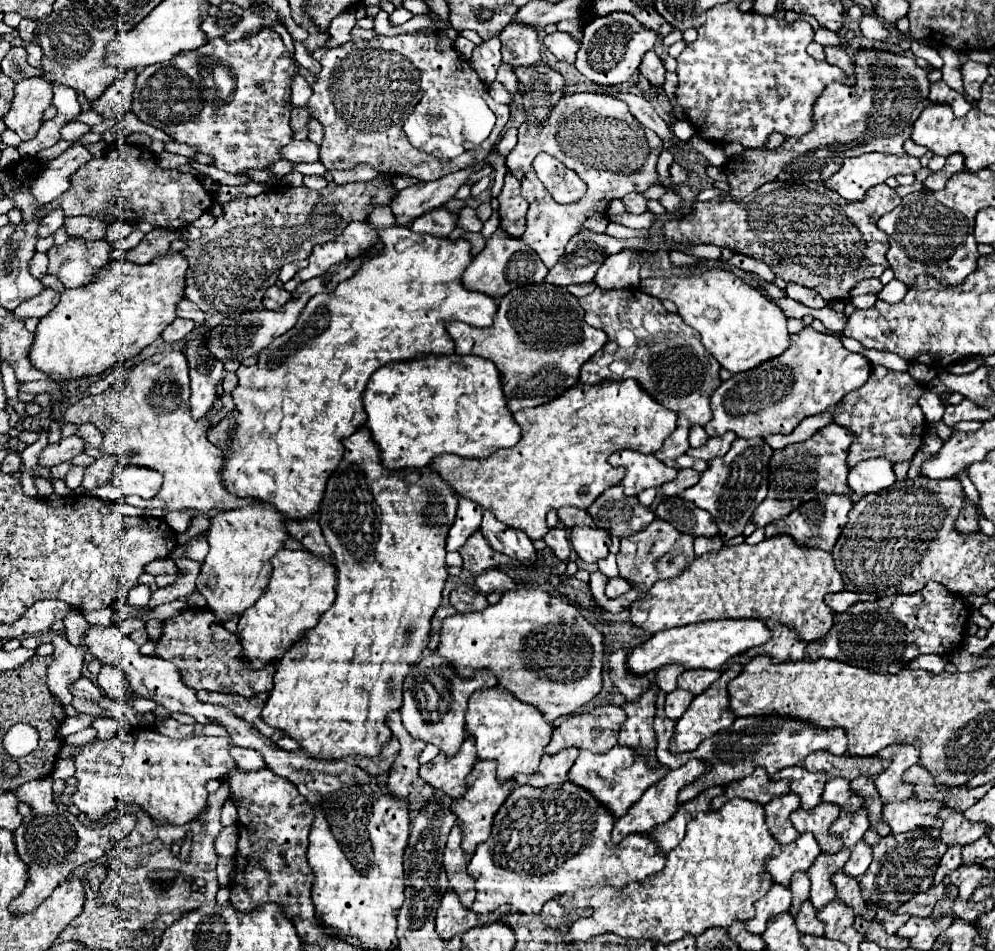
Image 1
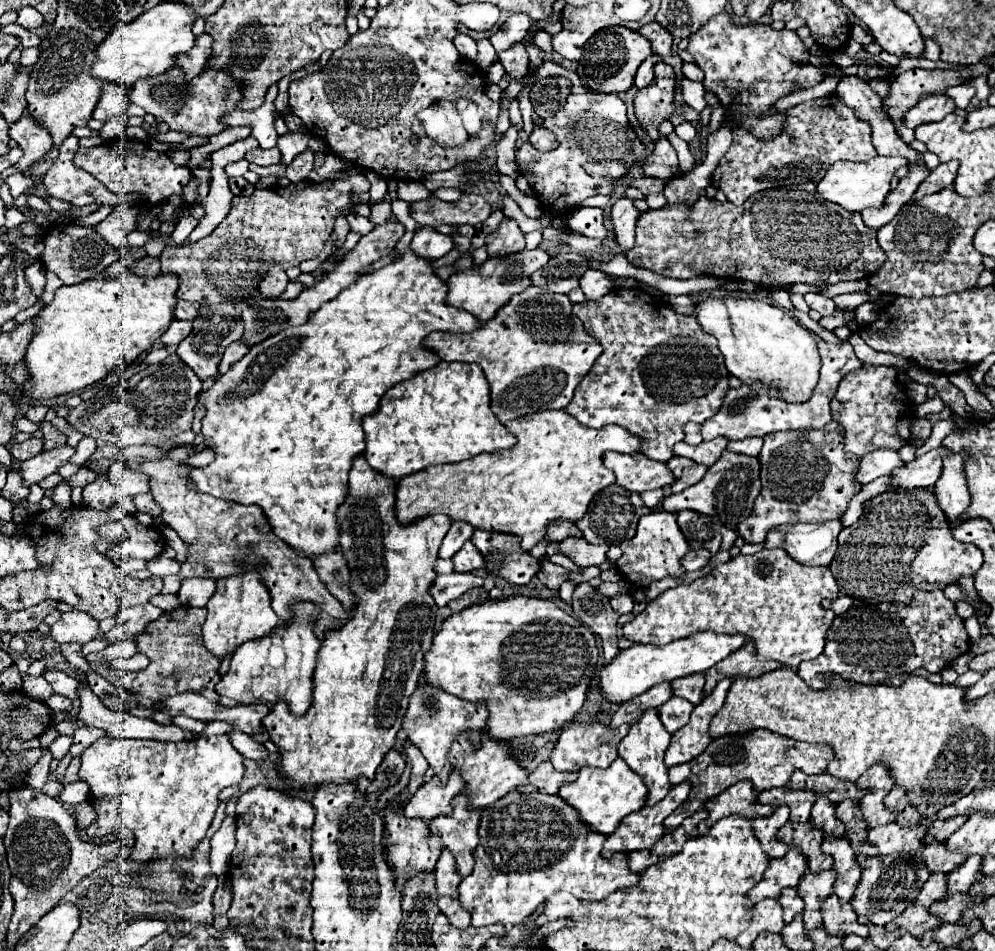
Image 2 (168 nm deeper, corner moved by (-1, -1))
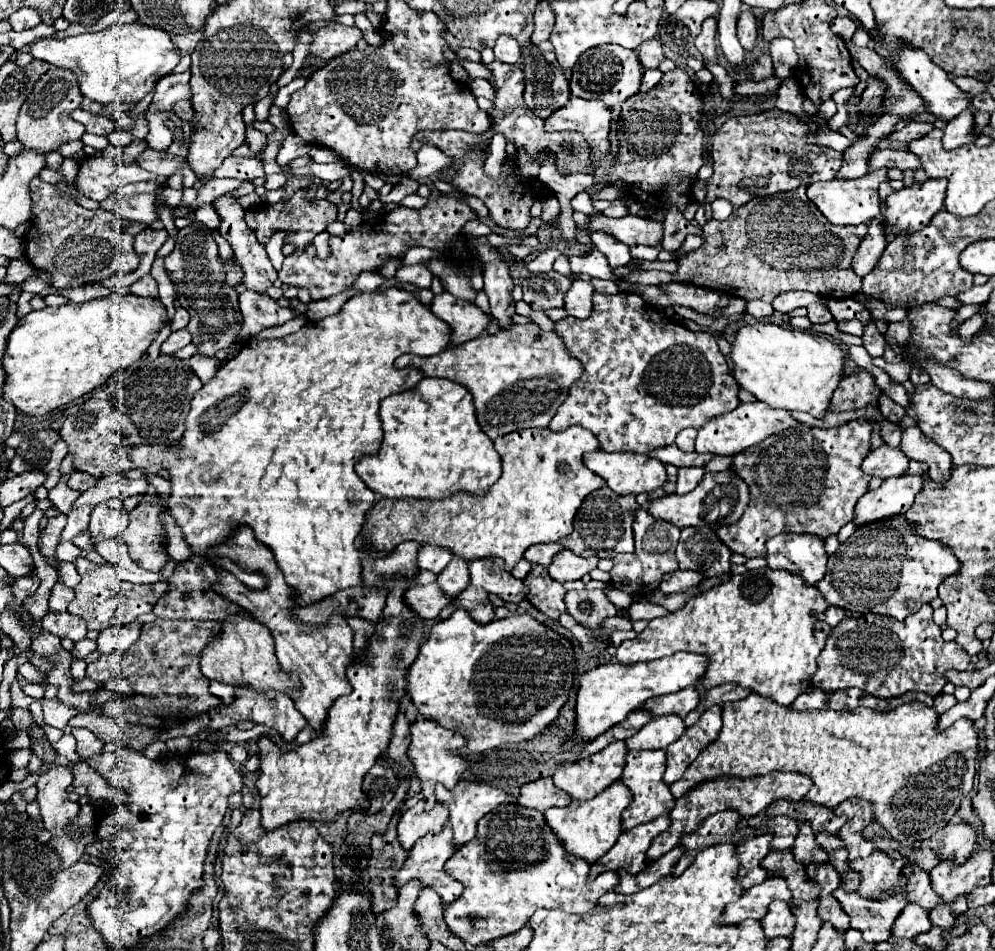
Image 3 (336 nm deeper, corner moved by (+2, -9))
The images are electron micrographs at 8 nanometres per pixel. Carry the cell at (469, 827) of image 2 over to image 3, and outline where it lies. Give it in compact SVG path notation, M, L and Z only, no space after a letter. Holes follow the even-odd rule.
M448 825L440 831L440 833L428 833L424 837L420 837L420 841L416 841L416 845L412 847L412 851L408 853L408 859L404 861L402 869L396 873L394 877L394 887L402 887L412 879L418 879L424 887L432 887L444 905L456 901L462 895L462 885L458 881L454 881L452 877L448 877L448 873L444 873L444 863L452 857L456 849L452 849L452 829L448 829Z

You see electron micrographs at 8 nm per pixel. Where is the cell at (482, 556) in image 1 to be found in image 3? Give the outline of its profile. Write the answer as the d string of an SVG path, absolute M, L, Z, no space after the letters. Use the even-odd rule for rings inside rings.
M450 561L446 565L446 569L438 575L436 583L440 585L440 591L448 597L456 597L460 591L464 591L470 583L468 577L468 565L464 565L464 561Z

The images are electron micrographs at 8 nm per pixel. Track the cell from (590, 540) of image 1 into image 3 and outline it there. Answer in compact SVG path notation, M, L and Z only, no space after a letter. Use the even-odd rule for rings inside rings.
M562 549L550 563L548 573L550 577L554 577L556 581L564 583L564 581L574 581L574 579L582 579L584 575L588 575L598 563L598 557L576 557L572 551Z

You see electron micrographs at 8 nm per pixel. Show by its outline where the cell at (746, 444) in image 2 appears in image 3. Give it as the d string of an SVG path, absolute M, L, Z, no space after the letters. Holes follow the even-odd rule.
M716 455L716 457L710 459L708 465L704 465L704 469L706 469L706 473L710 473L710 471L722 471L722 469L730 467L730 461L732 461L732 457L720 457L720 455Z

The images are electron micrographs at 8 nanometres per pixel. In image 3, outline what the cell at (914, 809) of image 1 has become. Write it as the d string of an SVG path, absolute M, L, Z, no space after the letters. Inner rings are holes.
M872 853L872 857L852 861L850 869L860 875L860 889L858 893L864 899L886 899L888 895L896 895L904 889L906 877L902 873L906 859L892 861L886 853Z

